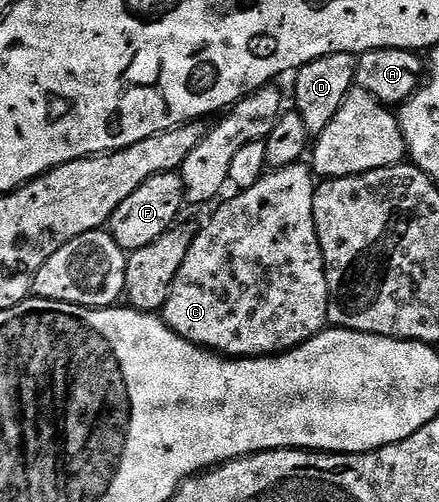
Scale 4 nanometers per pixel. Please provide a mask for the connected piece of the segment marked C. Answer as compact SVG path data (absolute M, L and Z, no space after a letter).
M304 161L291 164L287 168L270 169L261 175L259 181L251 188L234 193L230 202L222 201L213 219L202 230L198 229L193 235L193 243L187 252L187 260L183 260L183 268L175 276L171 284L171 296L167 296L167 304L163 311L165 323L179 336L183 336L196 346L204 346L214 354L223 354L226 358L263 358L274 354L284 354L286 350L294 350L307 340L311 340L322 330L326 329L329 320L329 289L325 275L325 261L319 244L319 236L315 228L315 175Z

